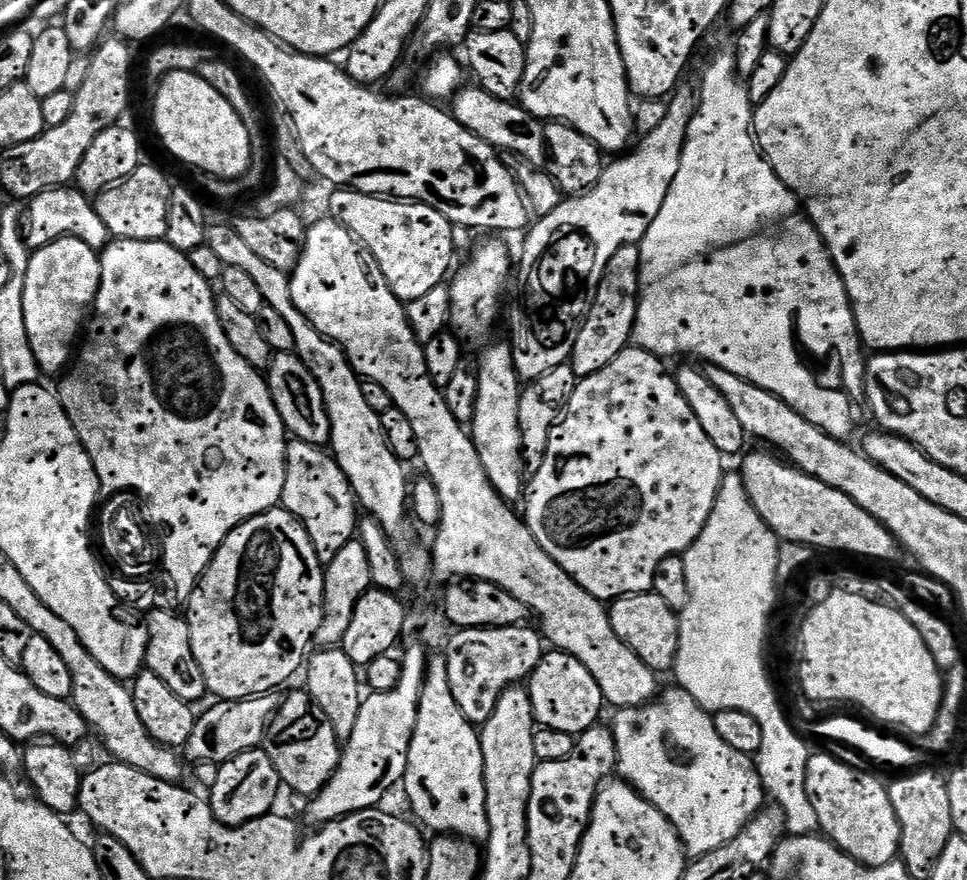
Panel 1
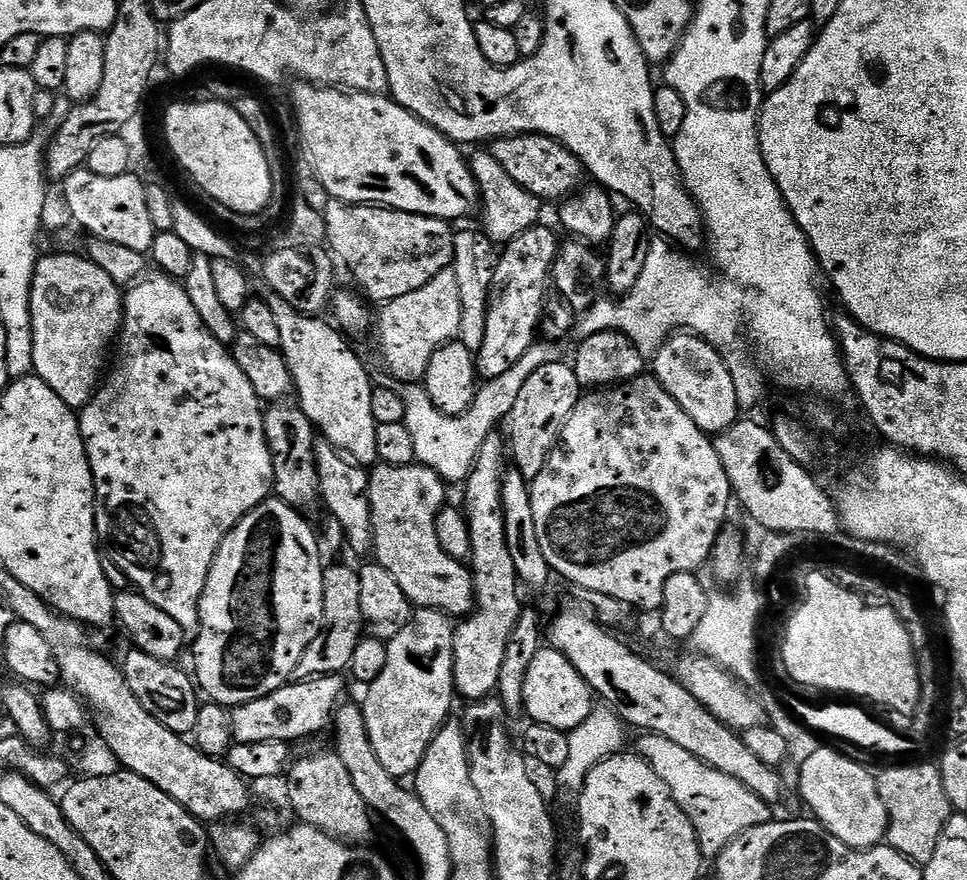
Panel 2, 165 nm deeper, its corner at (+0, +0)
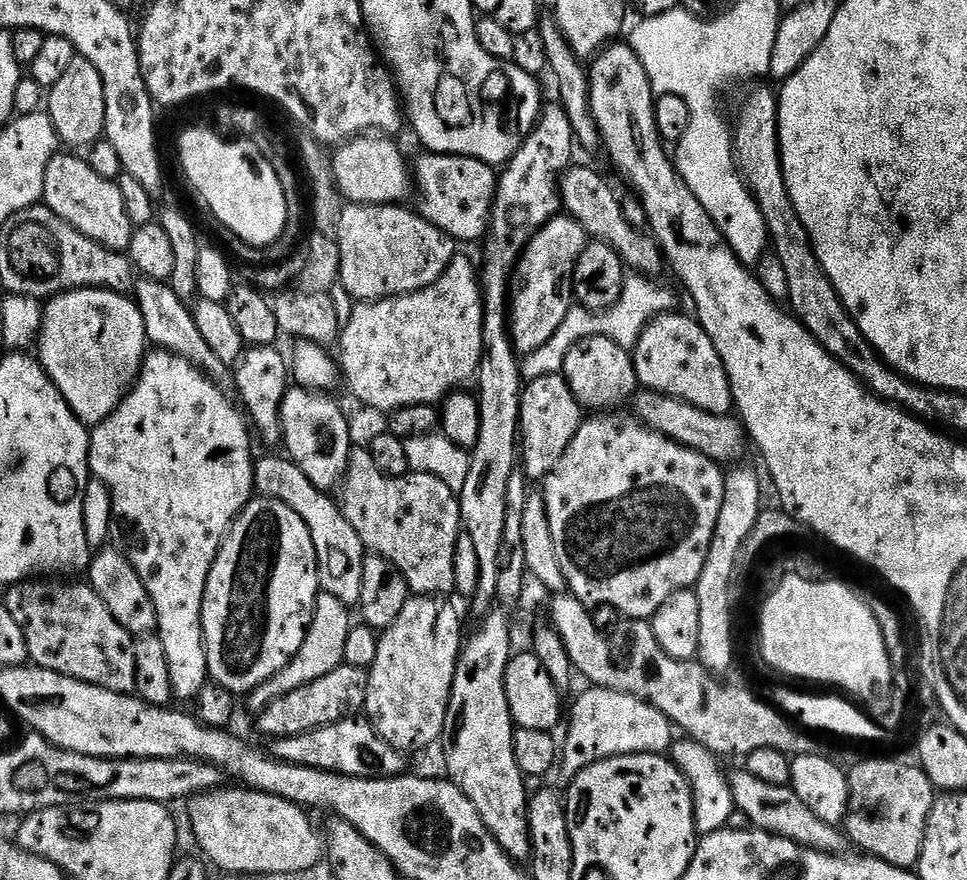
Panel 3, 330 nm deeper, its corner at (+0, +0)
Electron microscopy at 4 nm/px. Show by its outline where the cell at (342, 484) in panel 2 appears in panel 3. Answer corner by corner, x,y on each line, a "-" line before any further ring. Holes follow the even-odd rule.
289,387
282,402
283,451
318,486
318,490
331,493
341,487
348,469
348,459
354,447
352,428
344,412
331,400
331,395
320,390
-
285,448
285,449
284,449
-
333,488
333,489
332,489

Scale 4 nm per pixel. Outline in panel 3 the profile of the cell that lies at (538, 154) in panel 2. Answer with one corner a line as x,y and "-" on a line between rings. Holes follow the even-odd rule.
569,167
560,177
560,202
563,211
587,228
592,240
609,244
633,273
649,278
659,277
659,272
666,268
666,259
660,245
651,235
630,226
626,214
622,214
621,197
616,196
615,190
594,169
576,167

